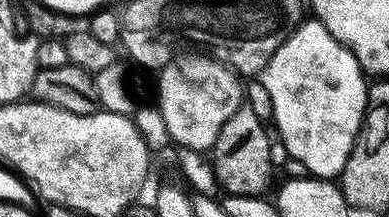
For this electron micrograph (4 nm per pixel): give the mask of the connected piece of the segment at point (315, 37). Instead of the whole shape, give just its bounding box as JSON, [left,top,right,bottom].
[261,18,368,178]

